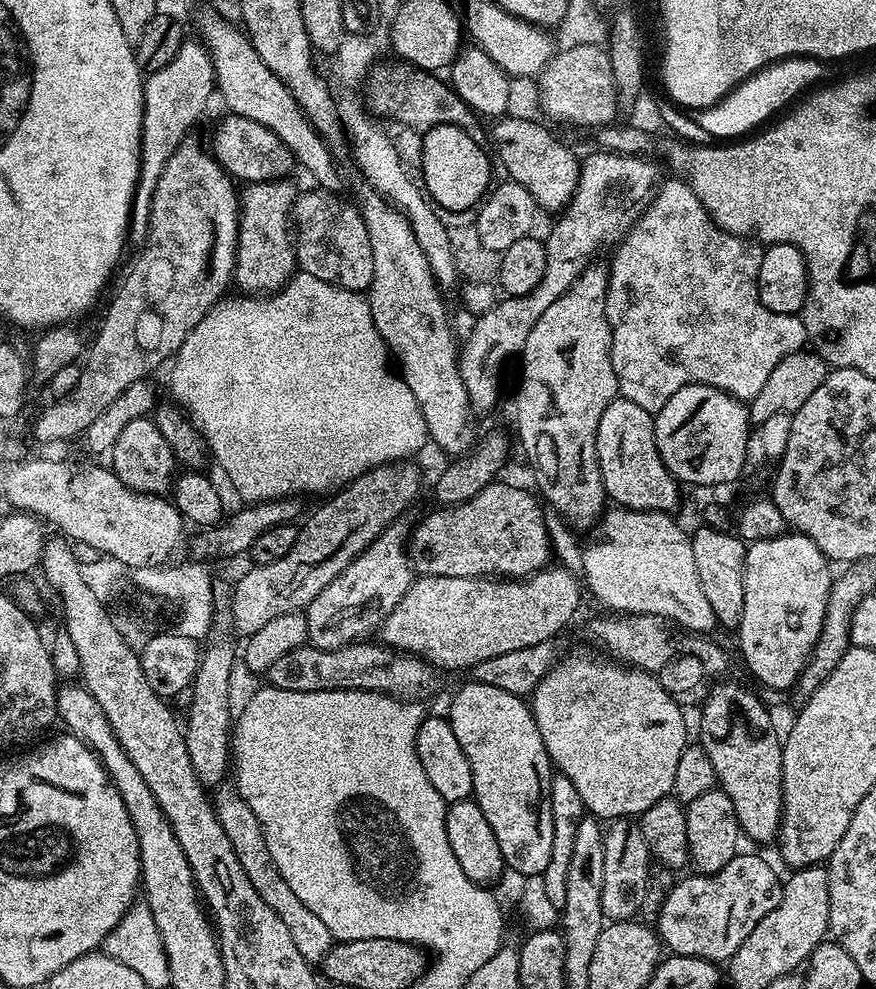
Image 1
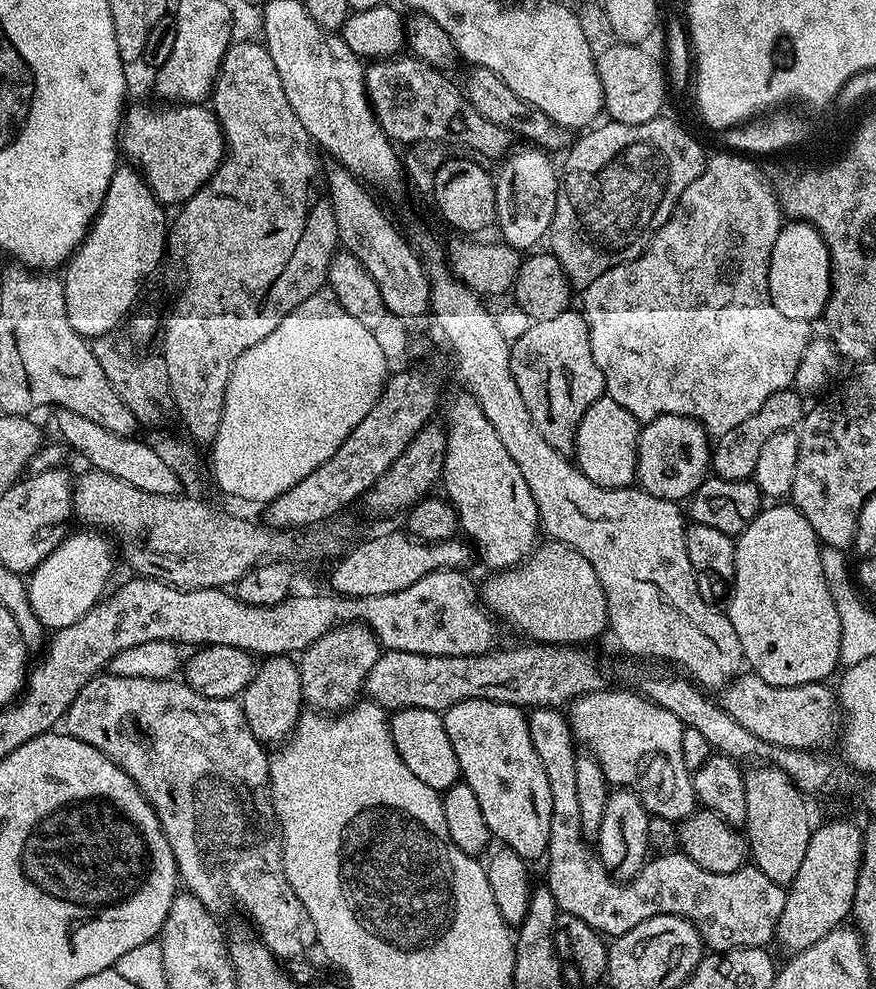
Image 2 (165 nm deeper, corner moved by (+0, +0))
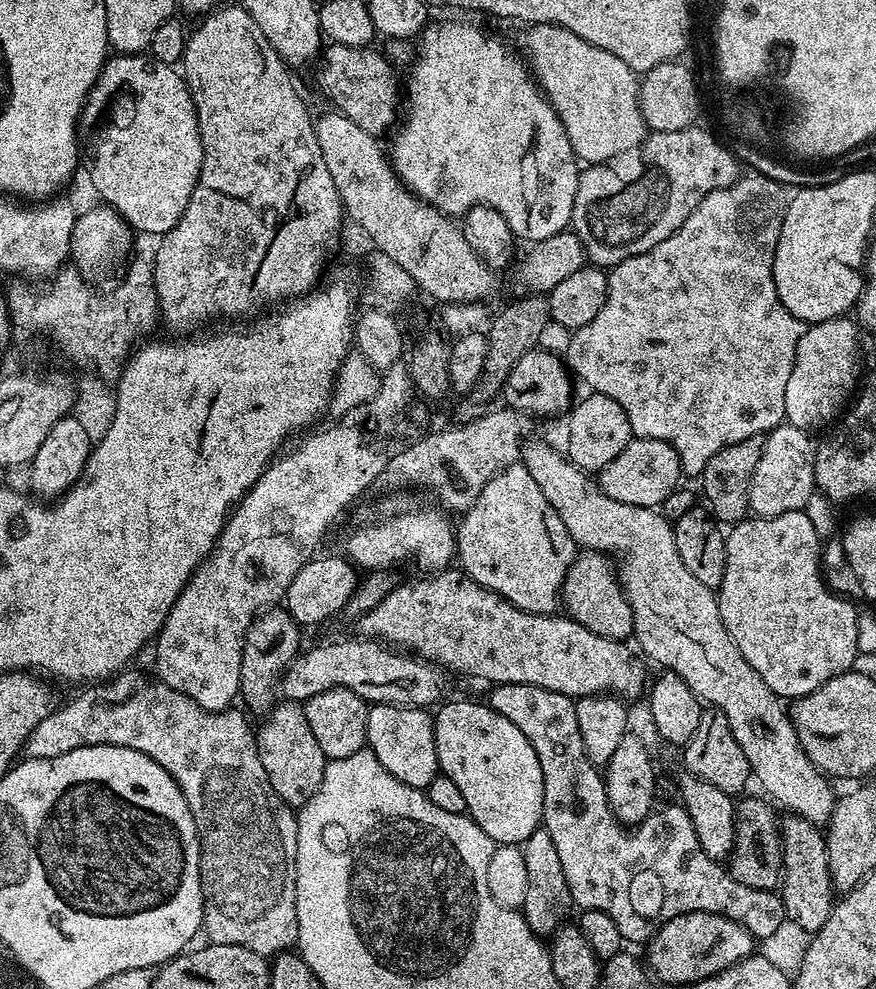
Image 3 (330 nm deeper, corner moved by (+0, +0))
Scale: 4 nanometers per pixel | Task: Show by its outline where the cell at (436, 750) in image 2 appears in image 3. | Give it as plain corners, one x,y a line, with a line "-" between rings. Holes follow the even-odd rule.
374,704
369,707
366,718
366,746
372,751
374,758
382,762
384,769
390,770
390,774
398,778
398,782
427,790
430,782
441,775
438,750
434,742
435,729
431,711
411,708
405,704

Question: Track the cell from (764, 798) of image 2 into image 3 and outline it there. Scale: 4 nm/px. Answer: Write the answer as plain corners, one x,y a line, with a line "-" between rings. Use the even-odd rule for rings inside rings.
788,814
779,821
780,841
782,842
782,862
784,874
780,877
778,895
784,903
784,915
814,934
830,918
834,903
834,889
830,862
826,854
825,833
806,818

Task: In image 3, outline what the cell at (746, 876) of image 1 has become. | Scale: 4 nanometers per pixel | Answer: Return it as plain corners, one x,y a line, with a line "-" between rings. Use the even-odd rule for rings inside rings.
497,684
486,697
488,707
498,714
510,718
522,734
534,746
538,754
538,766
542,766
542,806
544,819
542,826
550,834
566,873
566,886
570,886
573,905
581,909
602,910
614,918
625,941
643,945
652,939
660,925
670,918
678,918
687,912
718,912
744,927
753,938
763,942
778,929
784,920
784,903
775,891
754,890
734,882
723,863
709,858
706,850
694,834
694,822
687,810
673,802
669,808
654,810
638,825
629,830
617,820
608,805
608,795
604,789
601,769
586,758
586,748
582,746
582,734
578,734
578,714
576,700
554,690
542,690
542,686
525,684

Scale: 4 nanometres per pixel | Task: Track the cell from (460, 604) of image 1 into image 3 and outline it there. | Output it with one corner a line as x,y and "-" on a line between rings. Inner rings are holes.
584,550
577,555
564,579
562,608
572,619
586,626
586,630
602,638
624,642
632,636
632,611
608,560
609,557
603,552

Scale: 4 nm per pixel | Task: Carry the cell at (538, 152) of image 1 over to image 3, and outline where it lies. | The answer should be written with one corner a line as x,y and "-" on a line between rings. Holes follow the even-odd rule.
329,43
315,65
316,84
332,99
331,107
335,111
346,114
346,118
362,126
366,134
380,138
388,127
391,129
397,123
396,107
402,104
402,80
396,77
397,69
384,57
383,51
374,49

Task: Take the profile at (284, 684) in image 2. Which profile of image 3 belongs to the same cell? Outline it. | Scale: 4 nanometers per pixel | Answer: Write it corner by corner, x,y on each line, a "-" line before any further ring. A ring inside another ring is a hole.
281,699
259,724
255,729
256,749
262,770
266,770
270,786
274,786
274,794
278,794
278,798
282,798
289,808
299,810
318,790
326,763
322,746
318,746
318,741
310,731
310,722
306,722
304,705
295,700

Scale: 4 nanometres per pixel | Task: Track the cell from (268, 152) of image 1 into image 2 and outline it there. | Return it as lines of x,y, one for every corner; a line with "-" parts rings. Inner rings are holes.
179,102
169,103
167,106
160,106
164,108
155,108
152,104
136,104
127,109
122,117
122,127
120,129
120,135
118,137
119,147
129,156
131,163
138,166
139,171
143,172
145,180
148,181
150,187
152,187
152,193
160,199
161,204
165,206
171,206
171,204
176,204
175,206
183,205
184,201
189,200
189,198
198,191
201,186
203,186
208,179
210,179
213,174
218,170
218,166
224,161
224,131
220,129
220,123
216,117
215,112
212,111
211,107
205,106
203,103
199,104
181,104

